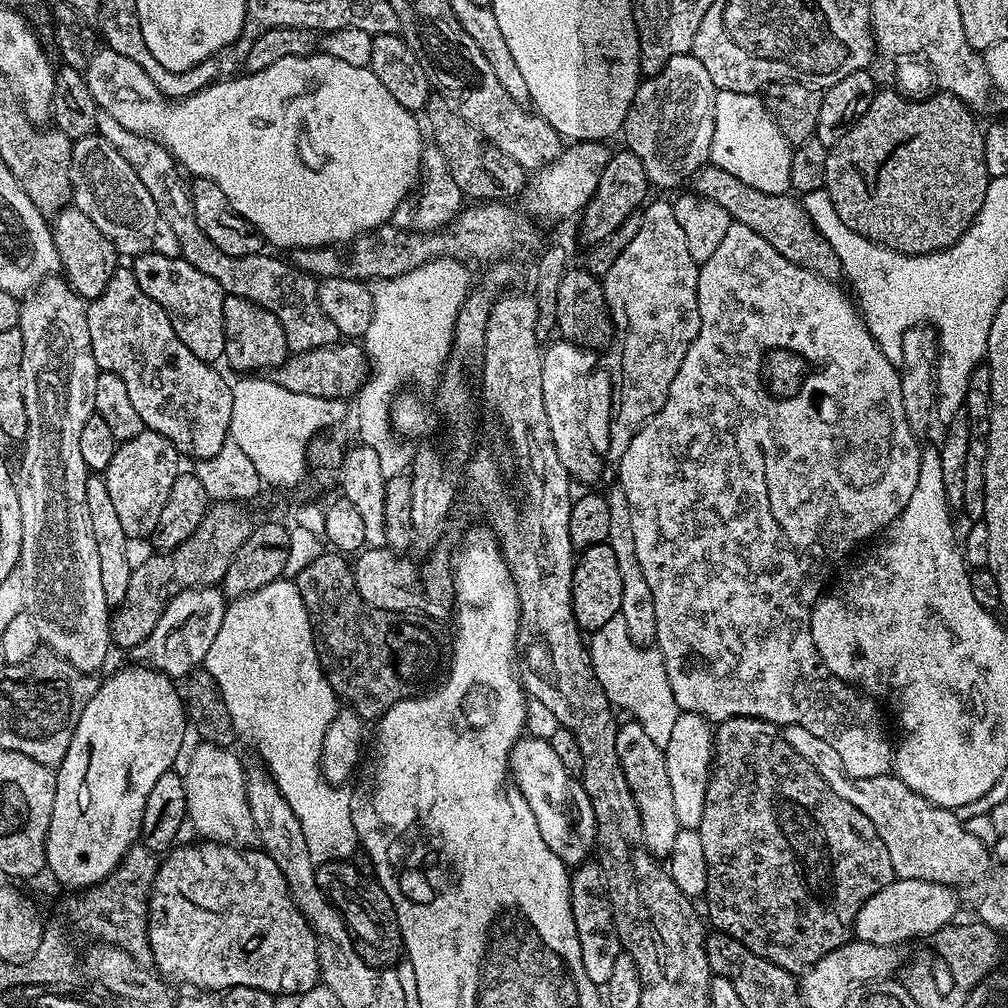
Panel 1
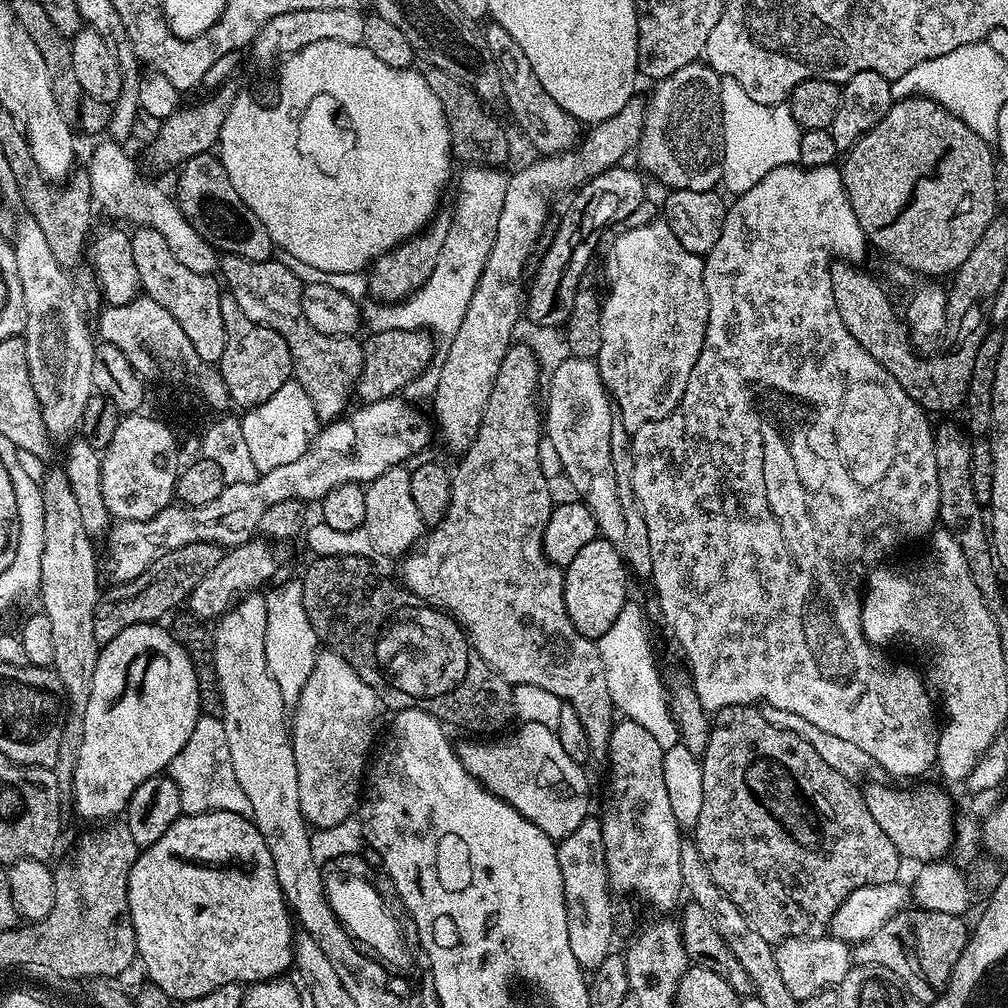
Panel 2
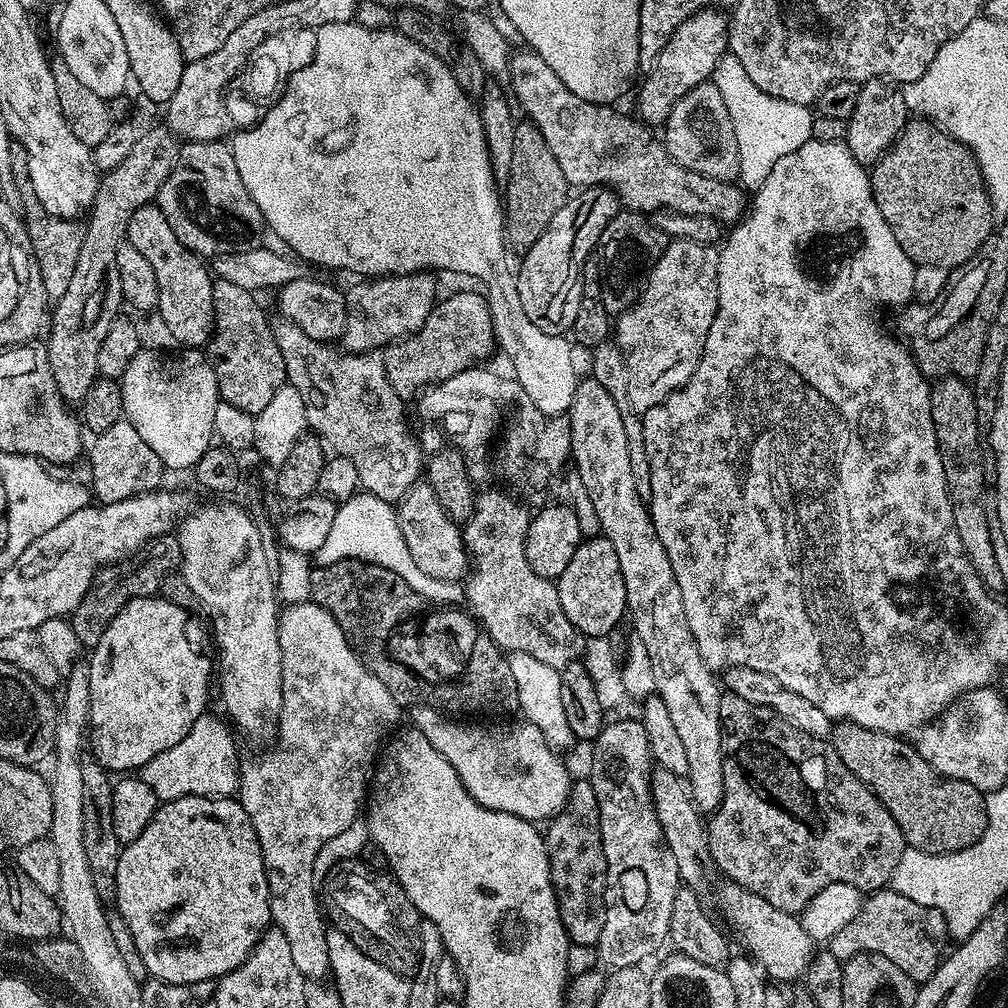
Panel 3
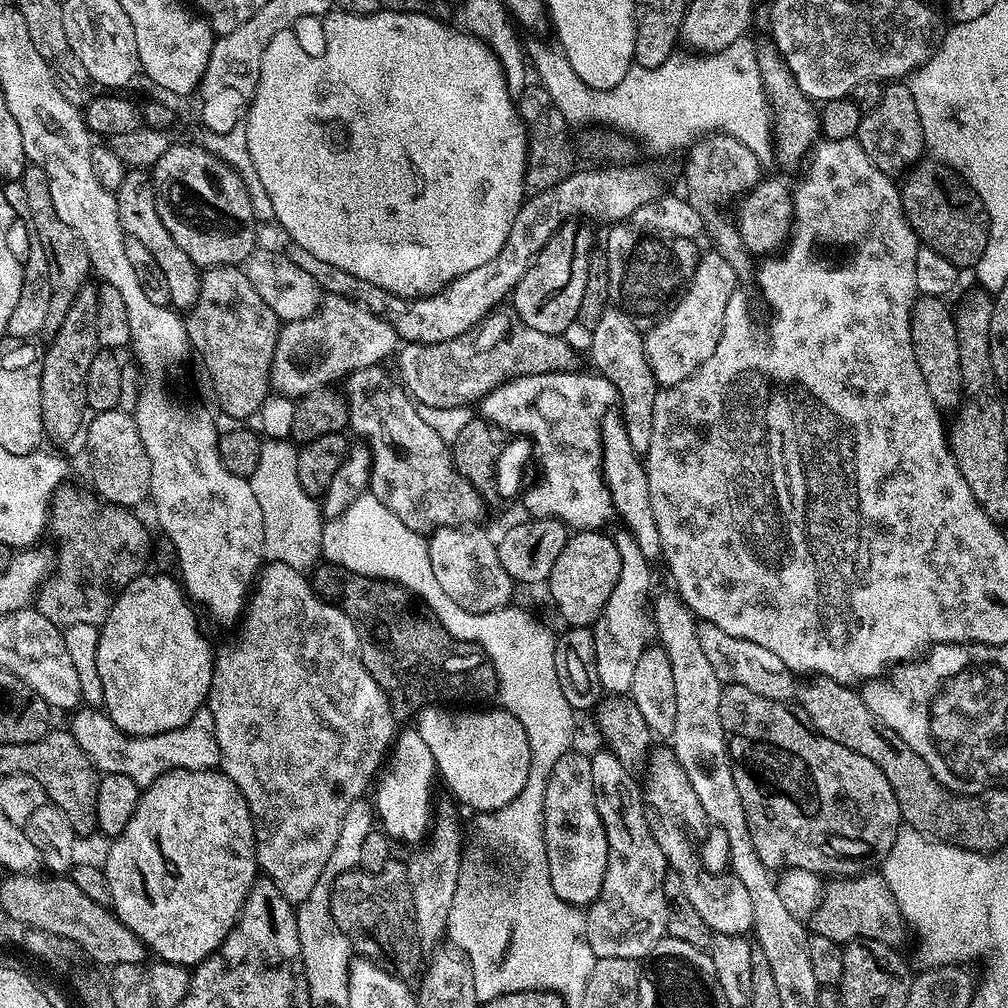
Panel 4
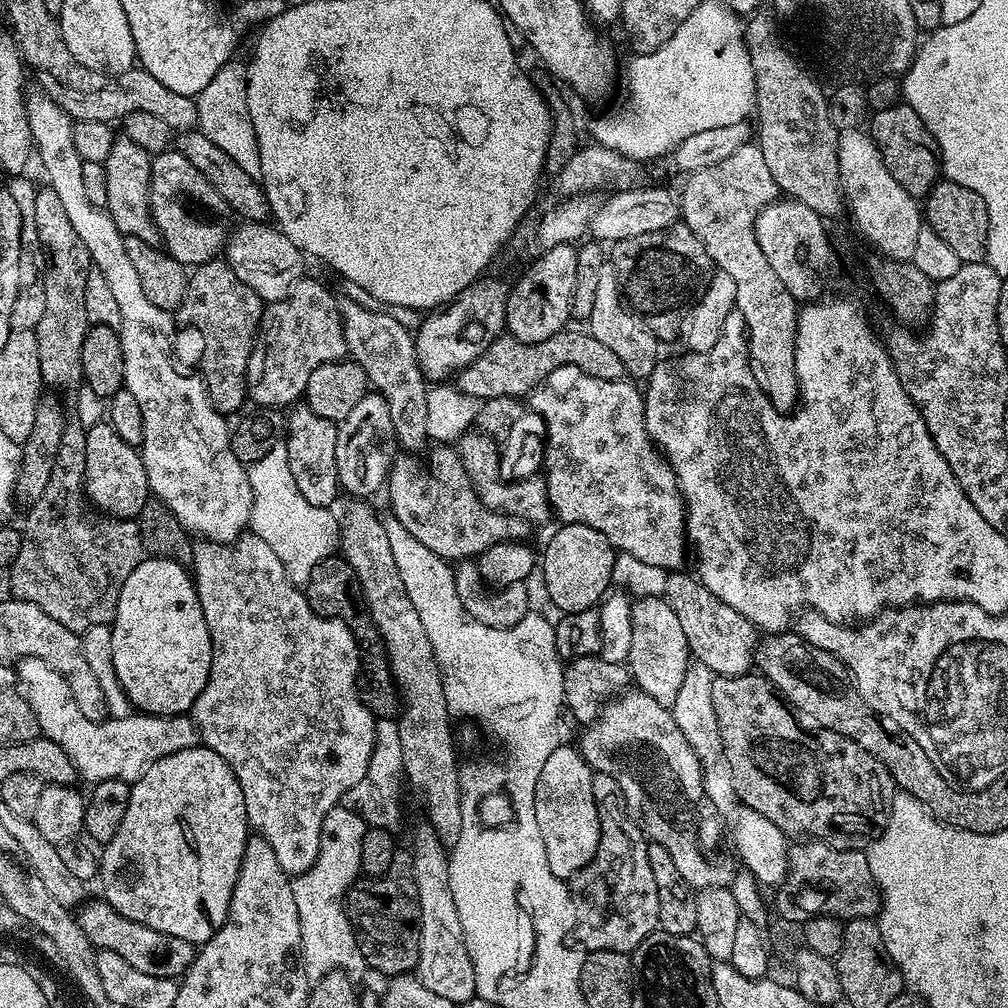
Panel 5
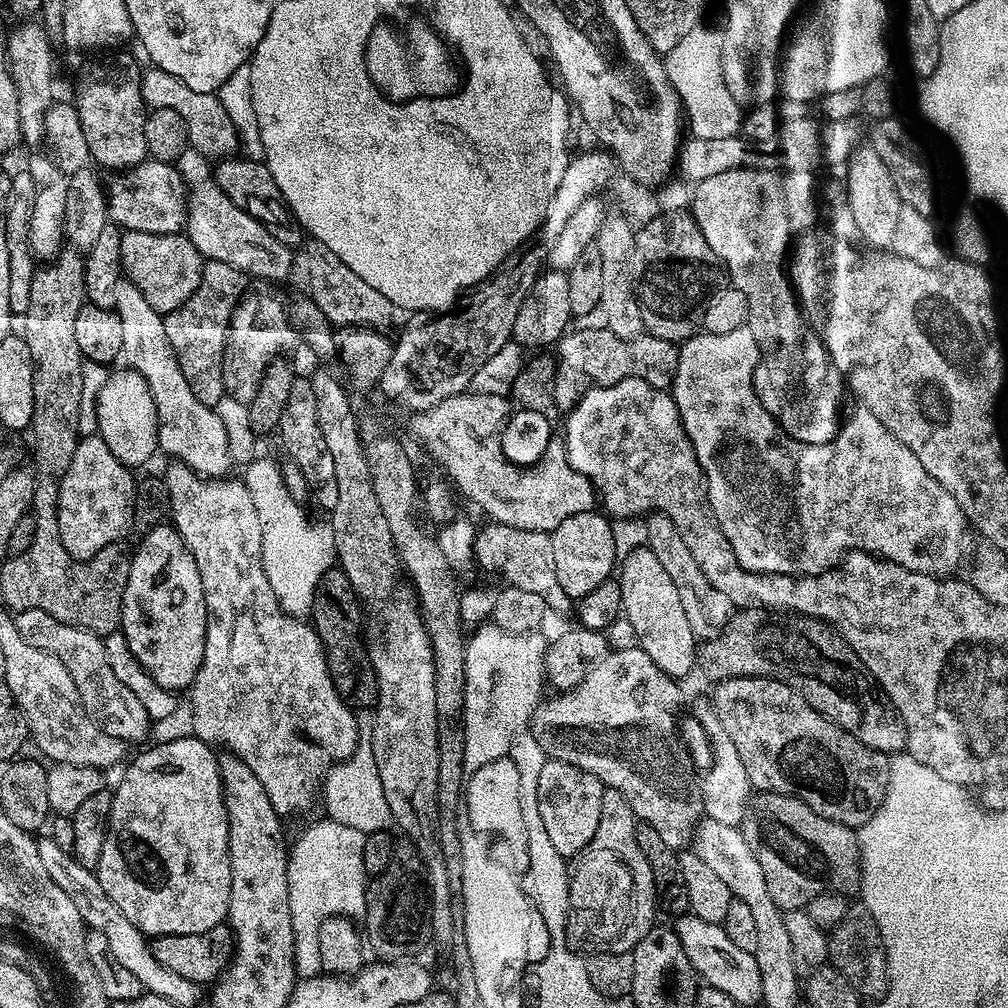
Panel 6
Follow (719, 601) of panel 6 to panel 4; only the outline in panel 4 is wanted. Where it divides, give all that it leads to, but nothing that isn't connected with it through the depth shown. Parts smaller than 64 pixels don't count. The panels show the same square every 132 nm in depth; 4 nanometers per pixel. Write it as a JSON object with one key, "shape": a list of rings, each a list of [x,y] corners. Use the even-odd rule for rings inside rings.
{"shape":[[[701,623],[696,633],[698,642],[702,642],[702,651],[706,658],[710,658],[710,666],[714,666],[714,674],[718,674],[721,682],[746,686],[746,690],[754,690],[754,694],[762,694],[762,698],[781,702],[796,700],[797,679],[786,662],[778,658],[778,654],[773,654],[764,646],[758,646],[756,642],[746,642],[746,638],[734,638],[726,634],[726,630],[718,630],[718,626],[713,624]]]}

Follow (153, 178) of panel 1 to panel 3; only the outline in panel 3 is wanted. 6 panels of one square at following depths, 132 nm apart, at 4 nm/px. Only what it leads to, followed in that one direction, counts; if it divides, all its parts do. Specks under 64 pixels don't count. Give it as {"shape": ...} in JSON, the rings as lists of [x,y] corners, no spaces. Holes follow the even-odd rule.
{"shape":[[[283,318],[273,319],[271,325],[274,342],[278,342],[278,350],[282,350],[282,358],[286,362],[287,383],[292,384],[298,394],[302,394],[308,428],[335,455],[350,458],[363,491],[388,503],[399,503],[412,485],[421,479],[424,453],[419,446],[419,439],[414,432],[410,432],[406,424],[403,397],[396,393],[394,386],[390,386],[390,380],[386,378],[383,355],[379,351],[350,352],[339,347],[336,349],[331,343],[310,338],[310,334],[302,334],[302,330],[294,326],[294,322]]]}

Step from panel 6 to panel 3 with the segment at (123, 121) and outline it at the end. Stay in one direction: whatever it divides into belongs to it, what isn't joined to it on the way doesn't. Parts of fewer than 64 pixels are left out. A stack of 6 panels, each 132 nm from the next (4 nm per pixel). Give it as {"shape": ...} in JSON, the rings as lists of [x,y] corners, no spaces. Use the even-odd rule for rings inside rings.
{"shape":[[[156,202],[134,211],[129,220],[126,240],[134,246],[134,250],[142,253],[146,262],[150,262],[154,278],[158,278],[156,308],[165,330],[185,349],[203,349],[212,339],[214,330],[214,276],[209,265],[195,252],[182,246],[182,242],[178,242],[178,234],[170,230],[170,222],[166,222],[166,214],[162,214]]]}

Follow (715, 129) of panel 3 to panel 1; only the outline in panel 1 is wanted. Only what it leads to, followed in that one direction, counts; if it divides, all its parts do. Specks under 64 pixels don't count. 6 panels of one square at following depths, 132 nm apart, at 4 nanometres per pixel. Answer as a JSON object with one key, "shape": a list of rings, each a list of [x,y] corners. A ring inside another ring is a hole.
{"shape":[[[694,55],[675,56],[666,62],[666,66],[656,76],[641,79],[636,87],[634,102],[630,102],[630,110],[624,119],[622,137],[627,151],[636,155],[642,162],[642,170],[646,170],[649,185],[660,188],[676,188],[679,184],[687,185],[699,168],[709,163],[714,142],[714,102],[717,88],[706,74],[706,66],[698,62]]]}

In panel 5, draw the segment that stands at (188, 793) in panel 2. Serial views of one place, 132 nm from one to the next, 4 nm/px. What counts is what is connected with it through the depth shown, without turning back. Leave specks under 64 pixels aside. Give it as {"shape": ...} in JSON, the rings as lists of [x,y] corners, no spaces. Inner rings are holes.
{"shape":[[[26,656],[14,668],[16,683],[24,701],[34,710],[34,718],[40,727],[40,736],[50,742],[58,742],[62,750],[74,762],[77,773],[91,782],[102,780],[136,781],[158,758],[166,758],[183,748],[198,744],[196,725],[187,715],[150,716],[132,714],[121,720],[97,722],[86,718],[70,694],[70,686],[58,670],[54,670],[42,658]]]}

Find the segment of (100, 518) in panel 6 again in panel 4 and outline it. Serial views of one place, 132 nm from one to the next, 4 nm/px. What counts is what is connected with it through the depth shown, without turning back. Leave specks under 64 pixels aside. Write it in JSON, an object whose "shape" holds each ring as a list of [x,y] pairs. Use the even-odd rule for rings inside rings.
{"shape":[[[121,407],[95,413],[87,421],[88,452],[92,455],[92,484],[95,495],[109,504],[135,509],[149,499],[150,458],[142,446],[142,434],[136,425],[135,415]]]}

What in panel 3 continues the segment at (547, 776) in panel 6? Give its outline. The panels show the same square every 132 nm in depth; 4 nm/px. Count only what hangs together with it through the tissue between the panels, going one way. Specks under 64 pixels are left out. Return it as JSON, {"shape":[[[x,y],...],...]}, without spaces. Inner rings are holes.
{"shape":[[[577,779],[573,783],[566,806],[547,821],[546,843],[552,885],[556,887],[556,900],[560,904],[560,917],[568,931],[568,939],[573,945],[592,948],[598,938],[602,938],[602,922],[606,918],[606,858],[602,850],[598,798],[587,779]]]}

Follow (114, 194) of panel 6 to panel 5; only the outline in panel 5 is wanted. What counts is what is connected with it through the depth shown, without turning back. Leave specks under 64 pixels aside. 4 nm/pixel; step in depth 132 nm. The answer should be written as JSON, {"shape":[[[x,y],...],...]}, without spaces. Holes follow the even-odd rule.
{"shape":[[[169,150],[152,156],[152,221],[160,231],[163,247],[168,255],[185,266],[205,264],[217,259],[230,235],[230,209],[218,190],[186,162],[178,150]]]}

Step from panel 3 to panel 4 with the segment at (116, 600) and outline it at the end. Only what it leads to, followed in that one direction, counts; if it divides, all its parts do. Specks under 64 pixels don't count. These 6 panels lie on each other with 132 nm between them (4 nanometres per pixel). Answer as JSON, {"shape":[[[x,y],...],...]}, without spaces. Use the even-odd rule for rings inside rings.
{"shape":[[[62,486],[56,491],[56,495],[52,498],[52,511],[48,513],[48,526],[47,531],[52,532],[52,536],[56,540],[60,540],[60,556],[58,552],[58,559],[54,564],[54,571],[47,580],[44,581],[43,586],[38,589],[36,598],[34,601],[34,607],[37,612],[41,612],[46,618],[50,618],[50,622],[54,622],[60,629],[69,628],[70,626],[78,626],[82,622],[87,624],[95,624],[102,626],[106,622],[106,618],[110,614],[110,610],[114,606],[114,602],[120,597],[120,593],[123,592],[126,585],[130,581],[136,579],[145,571],[144,568],[147,564],[150,564],[150,553],[154,548],[153,537],[148,537],[148,528],[139,520],[135,515],[137,514],[131,508],[121,508],[119,504],[109,504],[107,502],[101,503],[99,499],[91,491],[82,492],[76,488],[68,488],[69,486]]]}

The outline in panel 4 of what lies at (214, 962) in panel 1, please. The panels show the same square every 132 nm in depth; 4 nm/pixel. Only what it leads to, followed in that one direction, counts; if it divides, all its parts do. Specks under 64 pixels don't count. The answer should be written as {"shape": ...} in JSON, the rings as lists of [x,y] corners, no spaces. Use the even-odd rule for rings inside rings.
{"shape":[[[179,768],[174,772],[167,772],[159,776],[155,782],[147,785],[141,791],[140,801],[134,810],[134,818],[122,830],[120,836],[111,841],[108,848],[108,857],[102,861],[104,877],[110,886],[112,903],[110,905],[118,919],[123,922],[134,934],[138,934],[141,942],[148,947],[149,953],[157,961],[165,964],[178,964],[181,966],[195,966],[201,964],[208,956],[220,951],[222,942],[232,932],[232,927],[238,922],[240,912],[244,908],[246,898],[250,894],[252,885],[258,879],[258,865],[256,863],[256,828],[252,825],[252,815],[248,809],[246,798],[238,786],[222,770],[196,770],[190,772]]]}

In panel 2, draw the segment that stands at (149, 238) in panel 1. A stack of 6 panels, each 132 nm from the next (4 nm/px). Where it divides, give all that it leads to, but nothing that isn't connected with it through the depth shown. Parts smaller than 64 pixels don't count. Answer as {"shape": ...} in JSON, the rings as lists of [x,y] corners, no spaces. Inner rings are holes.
{"shape":[[[104,138],[99,141],[100,145],[92,152],[92,157],[88,160],[86,171],[90,178],[90,190],[92,198],[97,209],[100,208],[108,216],[113,216],[113,221],[124,222],[120,220],[129,220],[132,226],[141,228],[153,228],[158,230],[158,234],[162,234],[162,238],[166,238],[166,246],[170,246],[174,258],[178,258],[178,262],[182,262],[182,266],[186,266],[186,270],[194,270],[194,274],[199,276],[212,276],[218,268],[218,252],[212,247],[210,242],[206,242],[202,238],[202,234],[198,234],[198,230],[194,230],[194,226],[190,226],[190,222],[182,214],[179,204],[171,195],[168,196],[156,184],[151,184],[148,180],[143,180],[139,172],[136,170],[136,164],[130,157],[124,153],[125,145],[111,138]]]}

